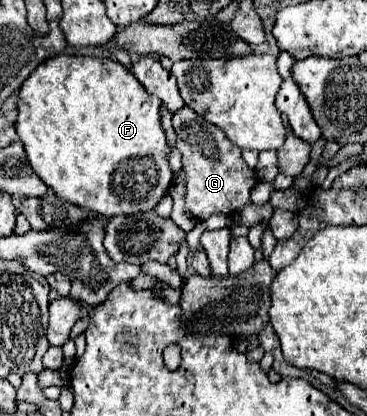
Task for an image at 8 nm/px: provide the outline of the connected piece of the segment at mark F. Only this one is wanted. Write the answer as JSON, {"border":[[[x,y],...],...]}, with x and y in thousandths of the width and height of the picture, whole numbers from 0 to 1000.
{"border":[[[163,130],[136,139],[131,149],[120,149],[114,159],[104,159],[104,168],[93,168],[93,178],[82,178],[82,188],[71,188],[71,197],[60,202],[54,231],[49,231],[49,288],[44,288],[44,317],[71,356],[76,385],[87,409],[114,428],[114,438],[125,438],[131,452],[147,457],[147,466],[191,490],[223,495],[240,510],[256,510],[267,519],[283,524],[305,524],[316,514],[376,514],[376,510],[398,510],[414,505],[441,471],[458,466],[463,438],[469,438],[469,409],[458,394],[458,375],[463,375],[463,351],[452,341],[452,322],[447,308],[436,298],[436,240],[409,231],[398,221],[398,212],[365,188],[365,178],[338,163],[332,154],[322,154],[305,139],[262,139],[262,135],[185,135],[185,130]]]}

